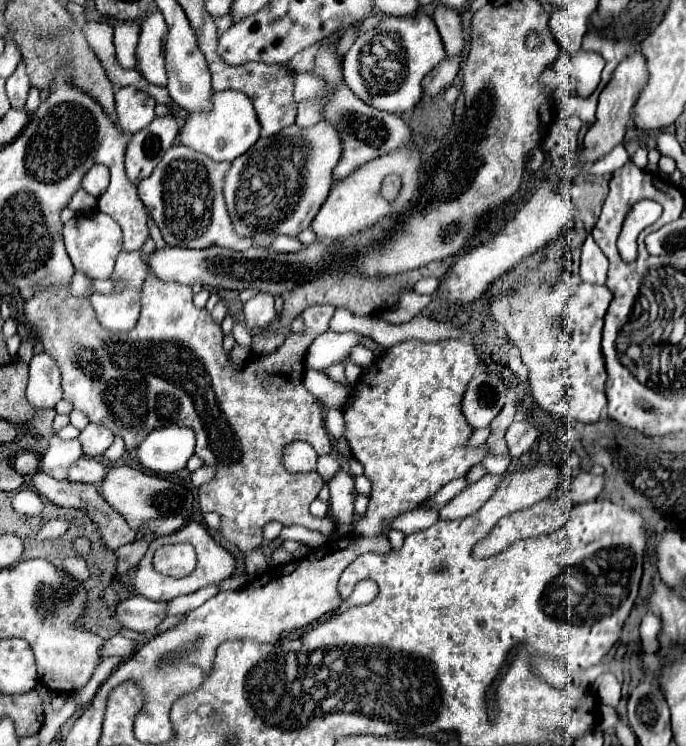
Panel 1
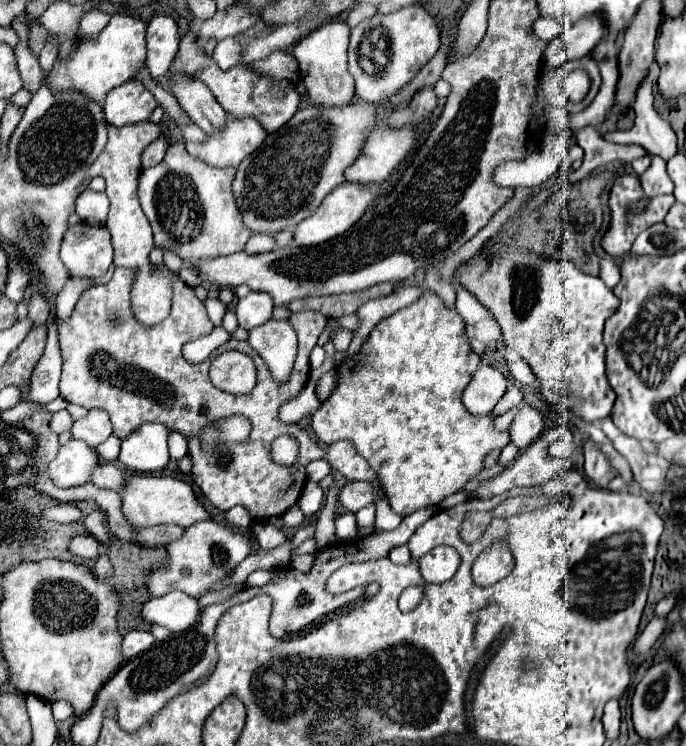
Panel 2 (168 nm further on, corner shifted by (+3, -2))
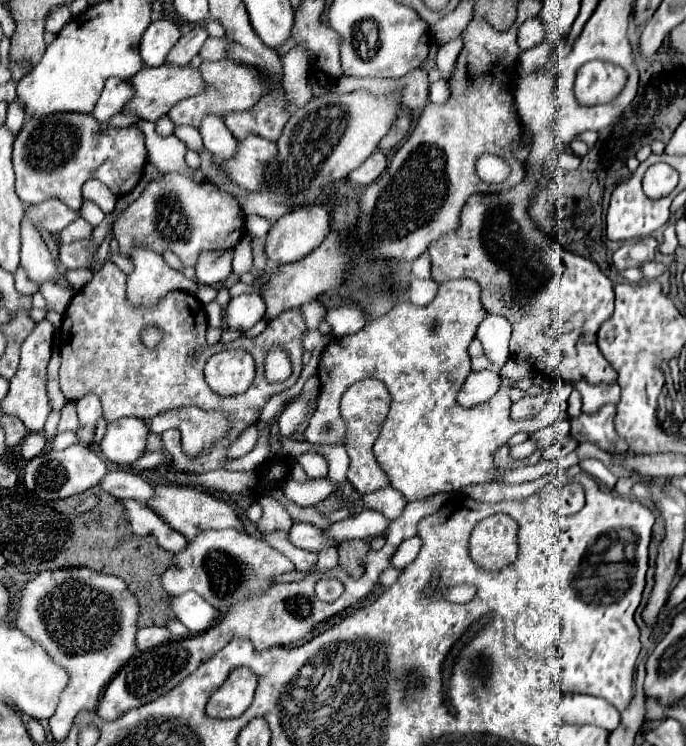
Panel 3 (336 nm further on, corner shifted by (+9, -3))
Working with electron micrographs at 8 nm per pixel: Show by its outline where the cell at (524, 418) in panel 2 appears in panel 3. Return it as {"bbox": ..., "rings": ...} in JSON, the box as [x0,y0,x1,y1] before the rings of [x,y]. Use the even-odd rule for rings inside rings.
{"bbox":[511,397,545,421],"rings":[[[523,397],[517,403],[513,403],[513,407],[511,407],[511,419],[513,421],[531,419],[533,415],[537,415],[541,411],[543,403],[545,403],[543,397]]]}

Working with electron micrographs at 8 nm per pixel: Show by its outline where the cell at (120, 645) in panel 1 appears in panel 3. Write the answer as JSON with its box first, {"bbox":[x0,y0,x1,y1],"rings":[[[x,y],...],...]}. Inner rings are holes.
{"bbox":[135,627,169,651],"rings":[[[145,627],[145,629],[137,631],[135,643],[137,643],[139,651],[147,651],[147,649],[153,649],[153,647],[165,643],[167,639],[169,639],[169,631],[165,627]]]}

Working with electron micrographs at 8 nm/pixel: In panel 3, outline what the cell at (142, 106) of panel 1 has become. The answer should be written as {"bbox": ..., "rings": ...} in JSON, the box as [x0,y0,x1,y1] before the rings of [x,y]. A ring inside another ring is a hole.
{"bbox":[93,77,135,123],"rings":[[[111,77],[105,83],[105,89],[93,109],[93,117],[99,123],[107,123],[113,115],[121,113],[125,109],[125,105],[129,105],[129,101],[135,97],[135,89],[129,81]]]}

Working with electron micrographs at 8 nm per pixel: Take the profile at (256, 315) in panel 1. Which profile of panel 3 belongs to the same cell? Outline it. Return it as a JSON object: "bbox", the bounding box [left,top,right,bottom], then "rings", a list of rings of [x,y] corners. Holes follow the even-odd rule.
{"bbox":[227,293,265,331],"rings":[[[243,293],[239,297],[233,297],[227,305],[227,323],[229,329],[247,331],[257,321],[261,321],[265,315],[265,303],[259,293]]]}

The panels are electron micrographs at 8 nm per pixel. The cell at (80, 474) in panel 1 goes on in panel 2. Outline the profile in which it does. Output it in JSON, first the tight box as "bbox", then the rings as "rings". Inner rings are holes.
{"bbox":[91,462,127,492],"rings":[[[111,462],[101,464],[101,466],[93,472],[93,476],[91,476],[91,482],[93,482],[95,486],[99,486],[99,488],[111,488],[111,490],[117,490],[117,492],[123,490],[125,480],[127,480],[127,472],[121,470],[121,468],[117,468],[117,466],[111,464]]]}

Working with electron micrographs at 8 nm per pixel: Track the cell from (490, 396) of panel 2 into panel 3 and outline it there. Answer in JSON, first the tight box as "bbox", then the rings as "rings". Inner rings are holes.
{"bbox":[457,369,501,407],"rings":[[[485,369],[485,371],[471,371],[465,379],[457,401],[461,407],[475,407],[489,401],[501,387],[499,373]]]}

